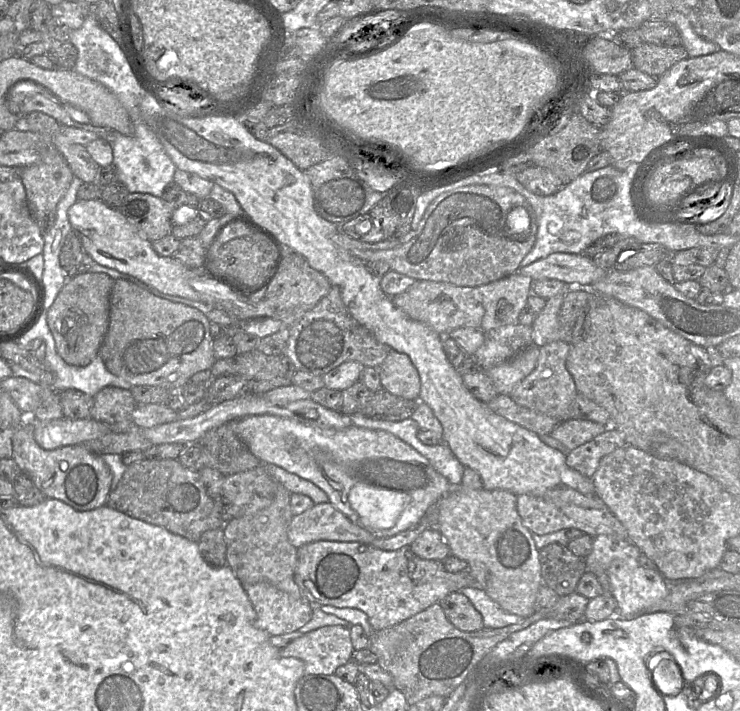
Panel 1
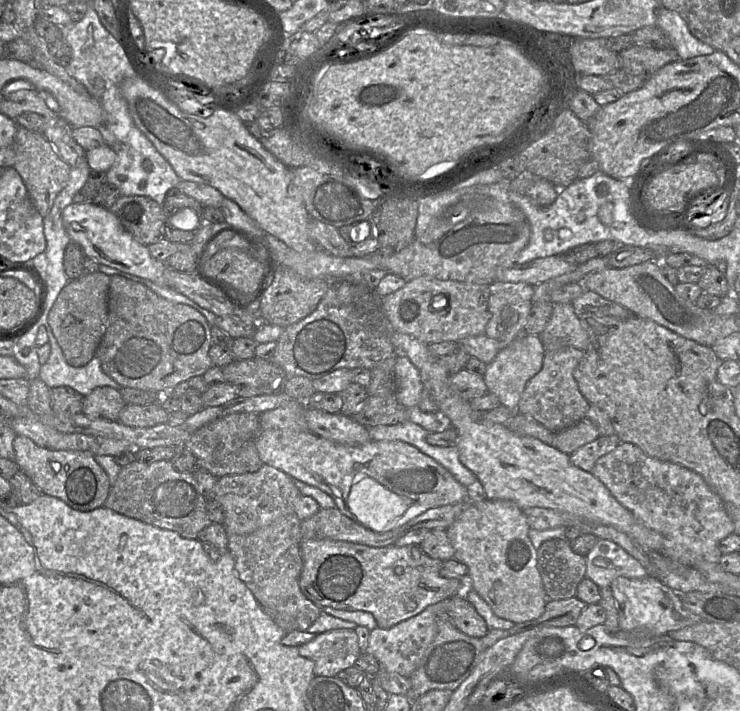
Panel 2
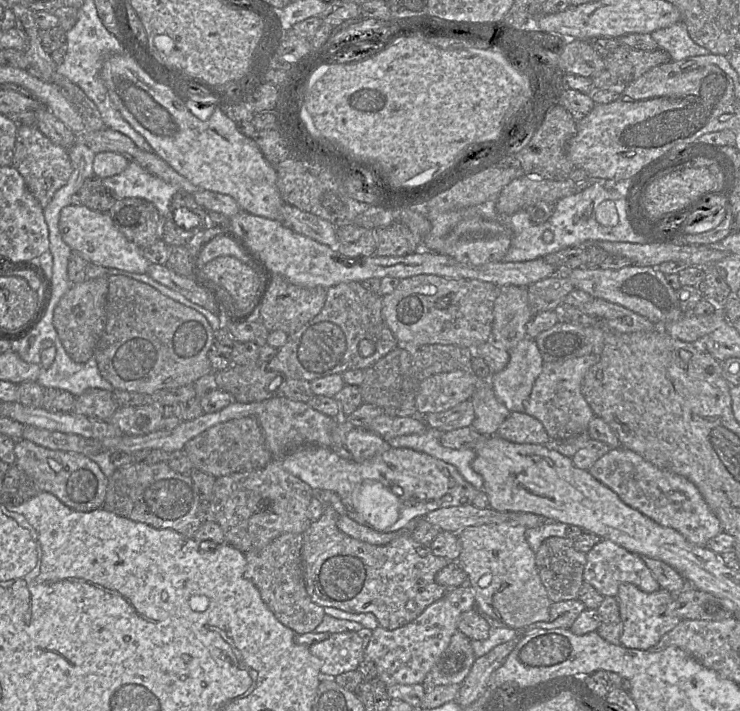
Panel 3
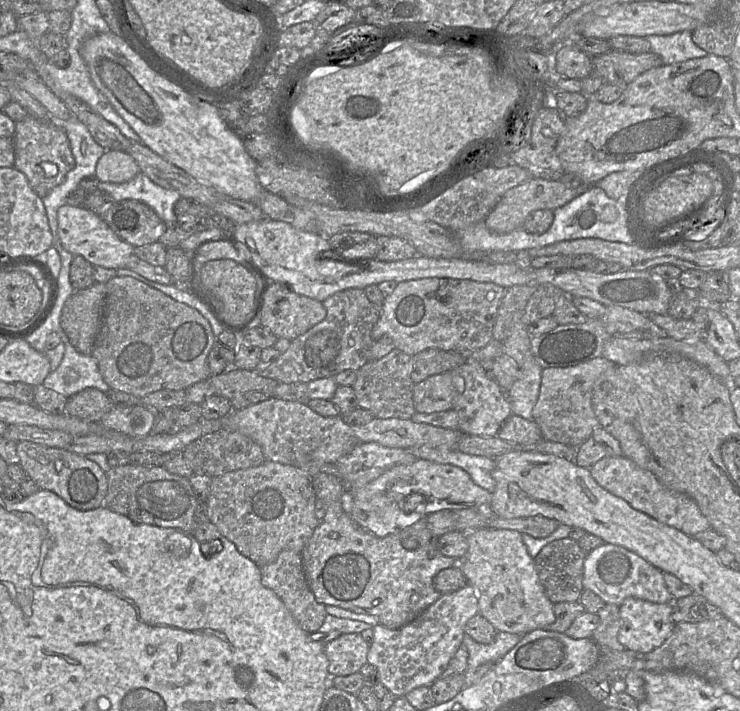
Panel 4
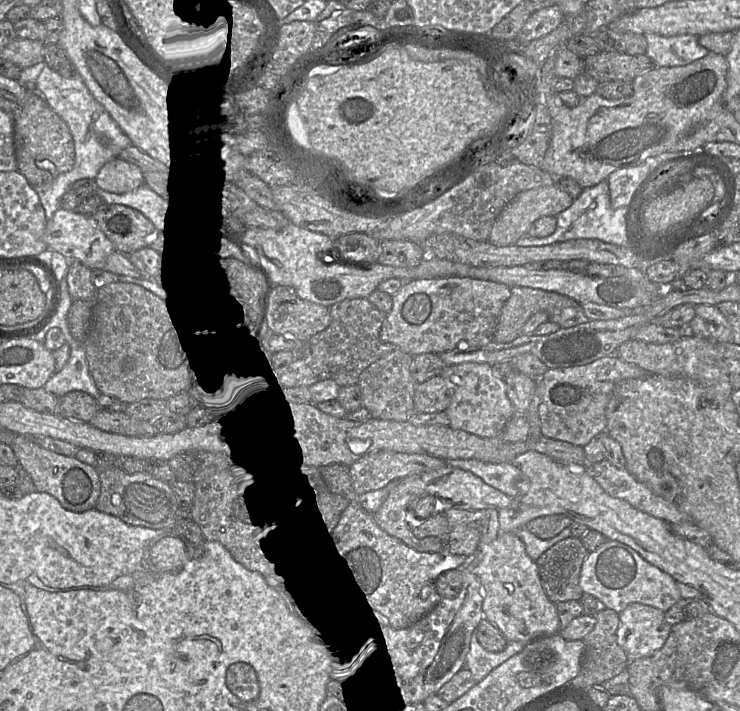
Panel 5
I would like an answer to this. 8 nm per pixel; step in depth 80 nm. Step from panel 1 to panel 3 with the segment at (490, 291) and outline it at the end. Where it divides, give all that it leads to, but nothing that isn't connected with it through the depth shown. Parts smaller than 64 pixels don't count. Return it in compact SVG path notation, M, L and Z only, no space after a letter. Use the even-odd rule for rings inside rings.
M500 287L493 308L491 341L509 352L527 337L526 325L530 318L527 288Z

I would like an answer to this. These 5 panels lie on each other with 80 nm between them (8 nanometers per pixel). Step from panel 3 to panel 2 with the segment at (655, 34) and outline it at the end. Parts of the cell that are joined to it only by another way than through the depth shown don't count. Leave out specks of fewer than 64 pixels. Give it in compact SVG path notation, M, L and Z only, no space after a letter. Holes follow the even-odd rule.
M663 7L658 13L656 25L668 36L670 46L677 51L681 60L715 51L692 35L684 19L675 11Z

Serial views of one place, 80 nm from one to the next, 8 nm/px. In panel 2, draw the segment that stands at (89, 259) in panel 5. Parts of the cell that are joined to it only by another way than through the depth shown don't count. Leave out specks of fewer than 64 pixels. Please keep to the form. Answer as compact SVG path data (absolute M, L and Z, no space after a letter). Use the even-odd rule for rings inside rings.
M71 203L63 210L62 221L71 242L78 244L85 256L100 265L148 279L160 286L168 286L165 280L166 262L152 257L148 245L135 240L110 209L94 203Z

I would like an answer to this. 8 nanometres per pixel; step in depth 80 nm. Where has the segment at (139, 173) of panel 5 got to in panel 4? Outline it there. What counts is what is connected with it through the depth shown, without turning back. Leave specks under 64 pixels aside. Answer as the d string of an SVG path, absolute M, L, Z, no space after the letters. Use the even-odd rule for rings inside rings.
M106 150L97 162L95 175L100 182L124 183L140 172L138 164L128 153Z

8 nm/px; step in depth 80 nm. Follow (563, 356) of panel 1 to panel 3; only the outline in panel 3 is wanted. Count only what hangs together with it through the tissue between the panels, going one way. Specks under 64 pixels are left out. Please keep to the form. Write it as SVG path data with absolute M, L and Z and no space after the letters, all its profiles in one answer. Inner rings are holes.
M588 354L564 362L544 362L531 394L524 405L524 413L537 419L546 430L551 443L587 432L595 414L585 400L581 386L587 371L600 360L600 355Z

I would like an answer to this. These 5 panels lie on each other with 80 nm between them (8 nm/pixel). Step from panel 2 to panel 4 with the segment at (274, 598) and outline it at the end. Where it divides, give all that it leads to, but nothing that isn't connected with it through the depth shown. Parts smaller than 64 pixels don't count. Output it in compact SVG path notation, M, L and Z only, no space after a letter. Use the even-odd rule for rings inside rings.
M283 550L276 560L260 567L261 582L276 593L298 625L310 634L318 631L327 615L325 605L318 603L311 591L304 571L302 553Z

